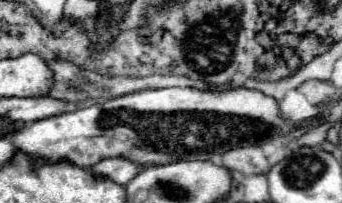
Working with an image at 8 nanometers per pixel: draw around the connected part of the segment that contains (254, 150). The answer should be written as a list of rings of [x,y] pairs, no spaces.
[[[245,146],[245,148],[235,148],[225,152],[223,164],[231,172],[241,172],[241,174],[265,174],[269,168],[269,162],[265,154],[261,152],[259,146]]]

